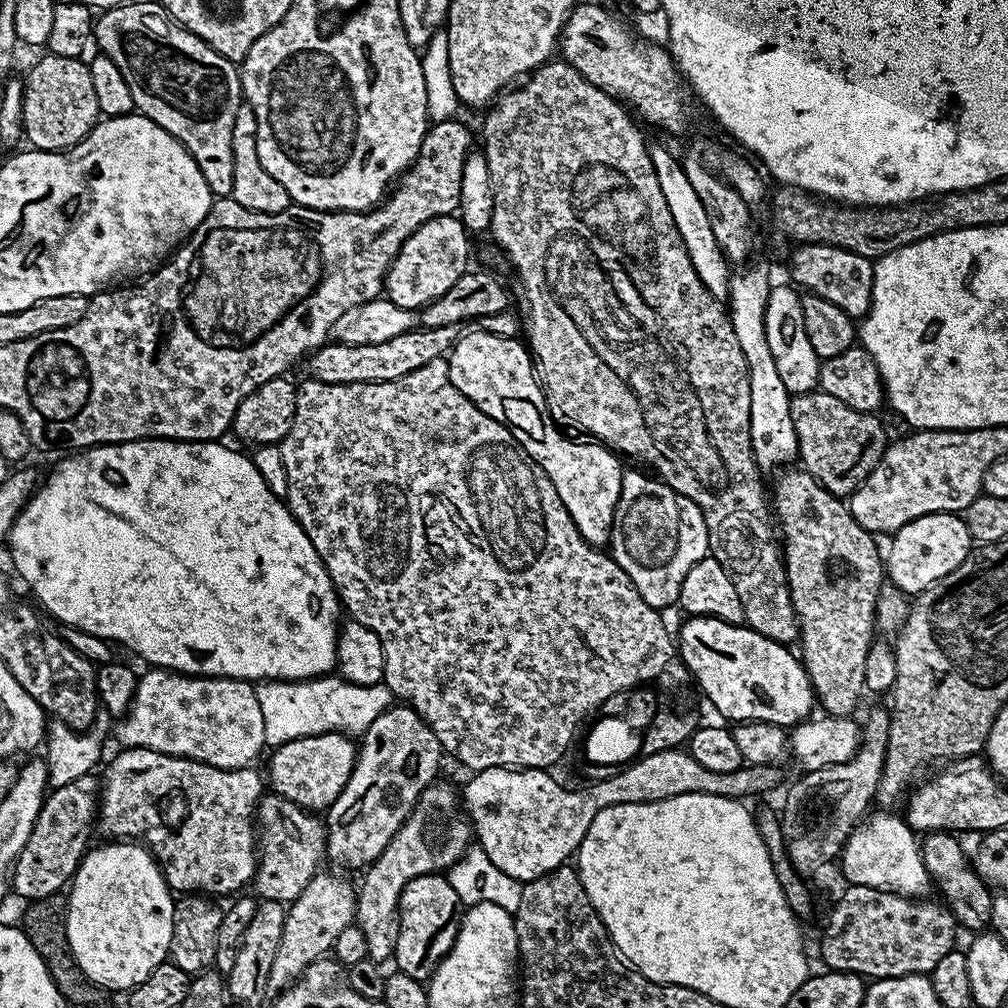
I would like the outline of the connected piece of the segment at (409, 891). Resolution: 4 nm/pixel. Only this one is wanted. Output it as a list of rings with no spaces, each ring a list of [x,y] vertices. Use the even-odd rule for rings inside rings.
[[[447,875],[419,876],[406,882],[406,890],[400,895],[400,929],[394,953],[395,967],[402,974],[421,982],[434,973],[442,958],[456,944],[462,919],[460,895],[450,886]]]

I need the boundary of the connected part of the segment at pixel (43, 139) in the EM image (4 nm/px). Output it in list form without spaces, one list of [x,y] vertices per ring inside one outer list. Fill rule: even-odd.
[[[44,54],[44,57],[29,70],[28,77],[23,77],[22,83],[24,134],[27,143],[32,143],[29,145],[33,149],[41,152],[63,152],[73,148],[101,119],[90,70],[83,59]]]

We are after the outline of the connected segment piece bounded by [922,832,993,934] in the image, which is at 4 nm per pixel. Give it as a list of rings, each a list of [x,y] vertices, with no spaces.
[[[929,832],[923,837],[922,851],[924,865],[929,877],[940,887],[943,903],[946,905],[957,925],[961,929],[969,928],[969,933],[979,934],[991,925],[992,922],[992,897],[989,885],[975,874],[964,876],[960,880],[960,872],[969,871],[970,856],[964,853],[964,848],[959,844],[957,837],[950,832]]]

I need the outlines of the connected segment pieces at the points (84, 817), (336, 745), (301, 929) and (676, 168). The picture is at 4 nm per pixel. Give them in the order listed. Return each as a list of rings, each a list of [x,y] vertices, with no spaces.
[[[93,773],[82,775],[64,786],[52,788],[35,820],[34,830],[13,865],[10,884],[27,901],[57,895],[68,885],[90,846],[90,834],[98,814],[99,779]]]
[[[323,732],[317,736],[294,738],[271,749],[266,784],[275,795],[286,798],[313,814],[323,813],[342,794],[356,765],[358,748],[353,737],[343,732]]]
[[[317,871],[316,877],[302,890],[297,900],[287,905],[284,913],[284,933],[278,942],[278,954],[274,966],[270,966],[270,978],[266,989],[269,997],[275,998],[303,976],[308,965],[327,957],[342,930],[356,919],[357,889],[344,876],[332,872]]]
[[[653,147],[652,165],[654,174],[658,174],[658,182],[662,186],[662,194],[666,194],[666,206],[670,206],[670,214],[674,214],[674,222],[678,226],[678,234],[690,254],[690,262],[694,262],[694,270],[715,300],[724,302],[728,298],[728,281],[730,265],[724,252],[718,246],[718,238],[714,238],[714,230],[710,230],[710,218],[706,218],[706,210],[698,194],[694,194],[694,186],[690,186],[690,178],[686,178],[683,163],[675,160],[664,148]]]

